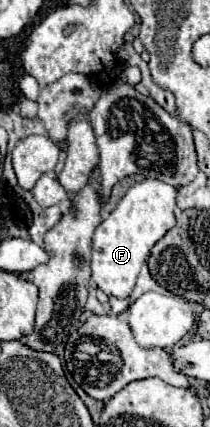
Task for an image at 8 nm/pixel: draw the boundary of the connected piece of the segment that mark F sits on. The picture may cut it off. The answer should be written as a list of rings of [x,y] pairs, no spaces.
[[[145,178],[133,184],[121,198],[117,208],[103,220],[93,234],[93,254],[91,254],[91,280],[107,296],[129,298],[141,266],[147,262],[151,248],[165,236],[167,230],[175,226],[175,196],[177,188]]]

